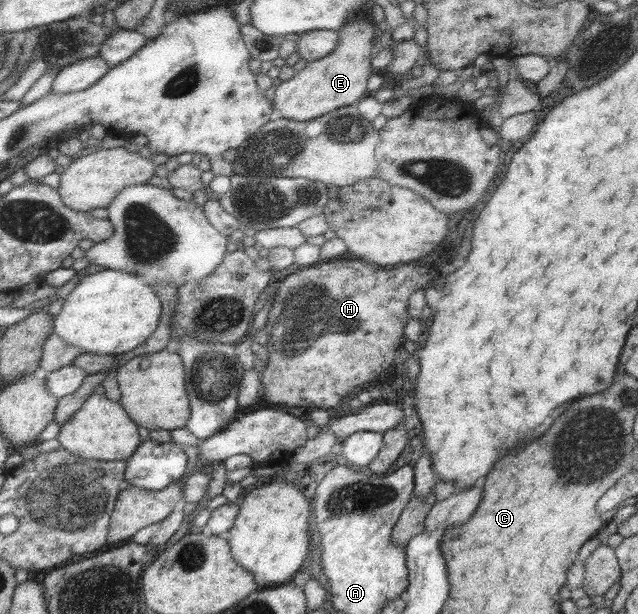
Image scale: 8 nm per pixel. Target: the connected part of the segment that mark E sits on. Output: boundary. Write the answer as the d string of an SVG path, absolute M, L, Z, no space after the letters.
M352 16L336 31L338 44L330 54L306 63L296 75L276 87L272 108L276 108L284 118L298 122L312 120L341 106L357 103L369 93L366 80L375 72L371 67L370 50L378 36L377 25L369 18Z

